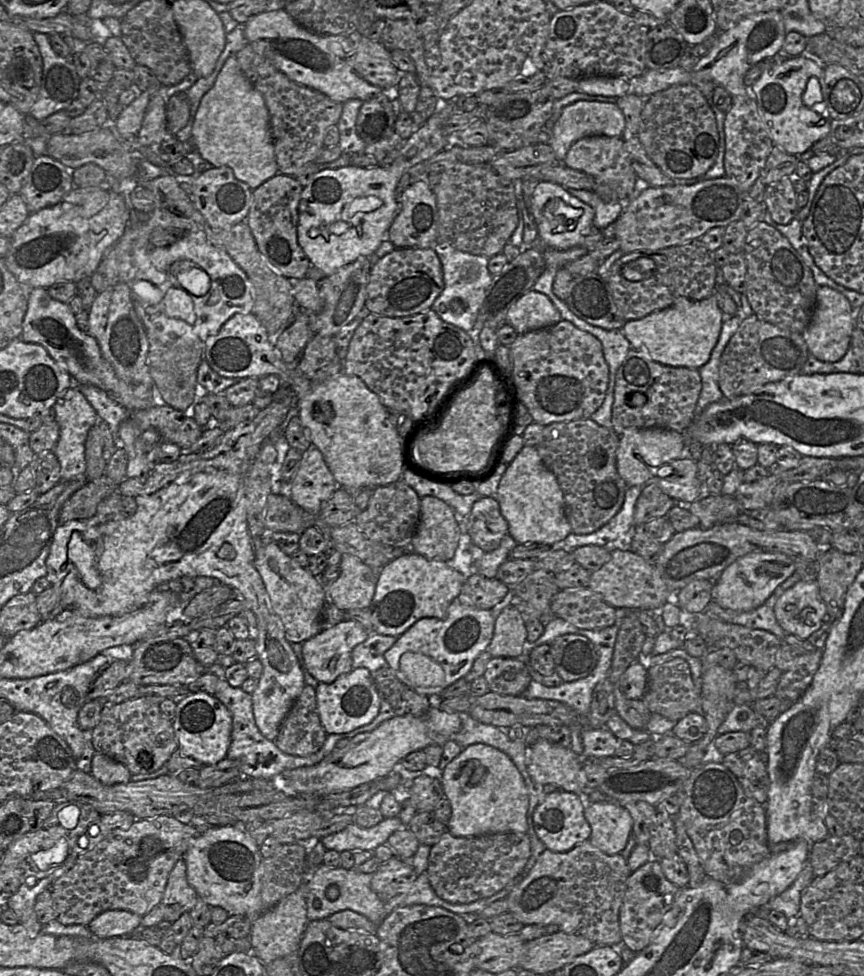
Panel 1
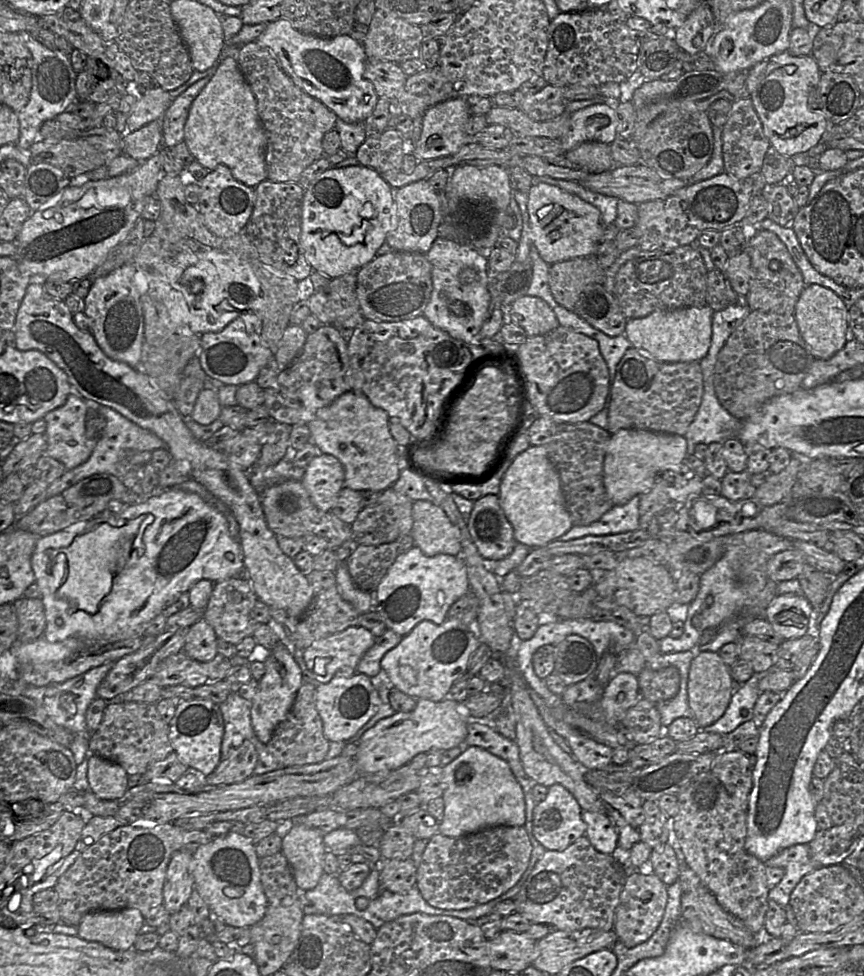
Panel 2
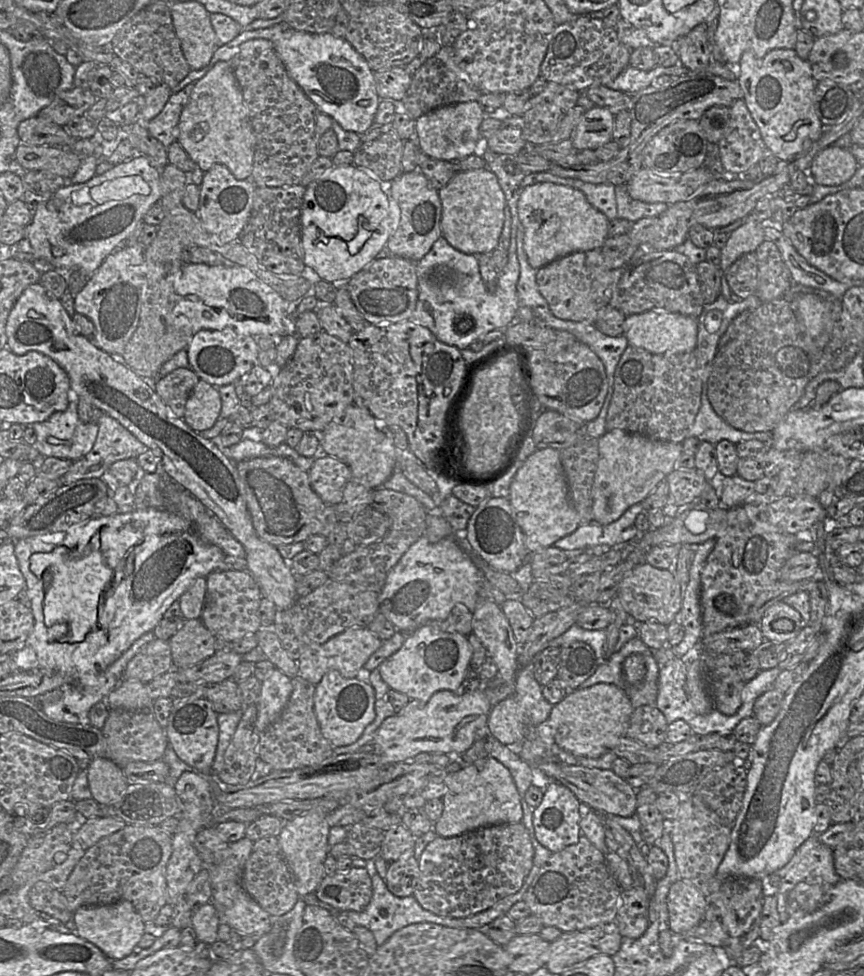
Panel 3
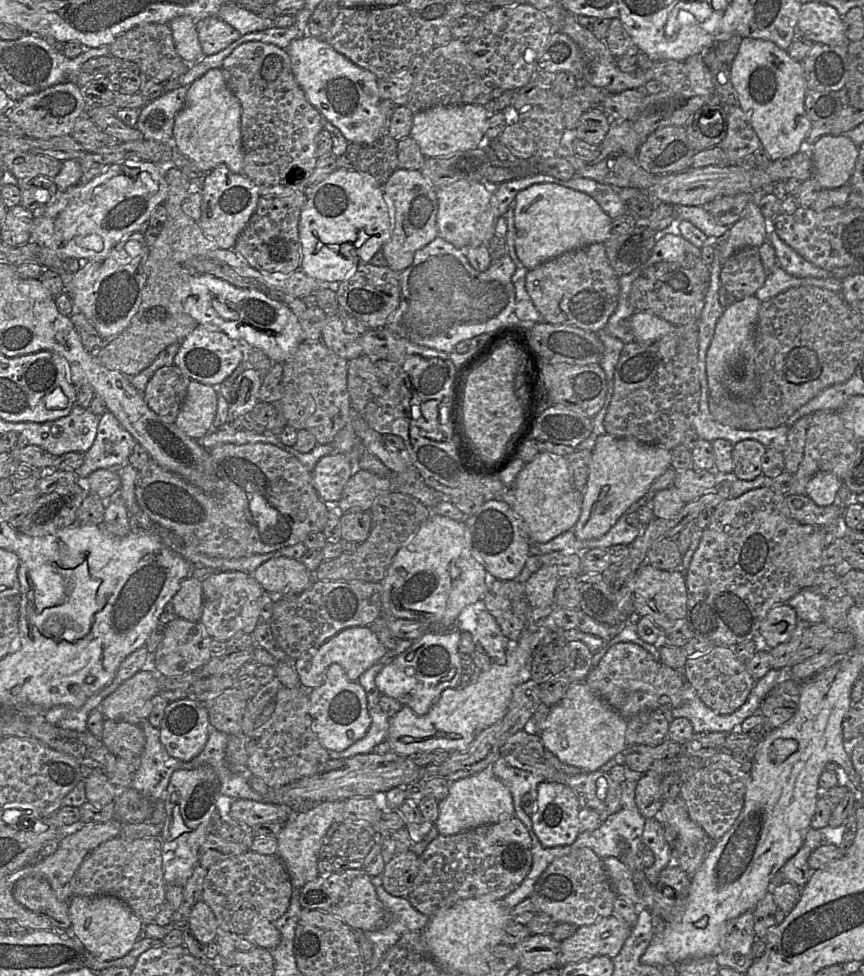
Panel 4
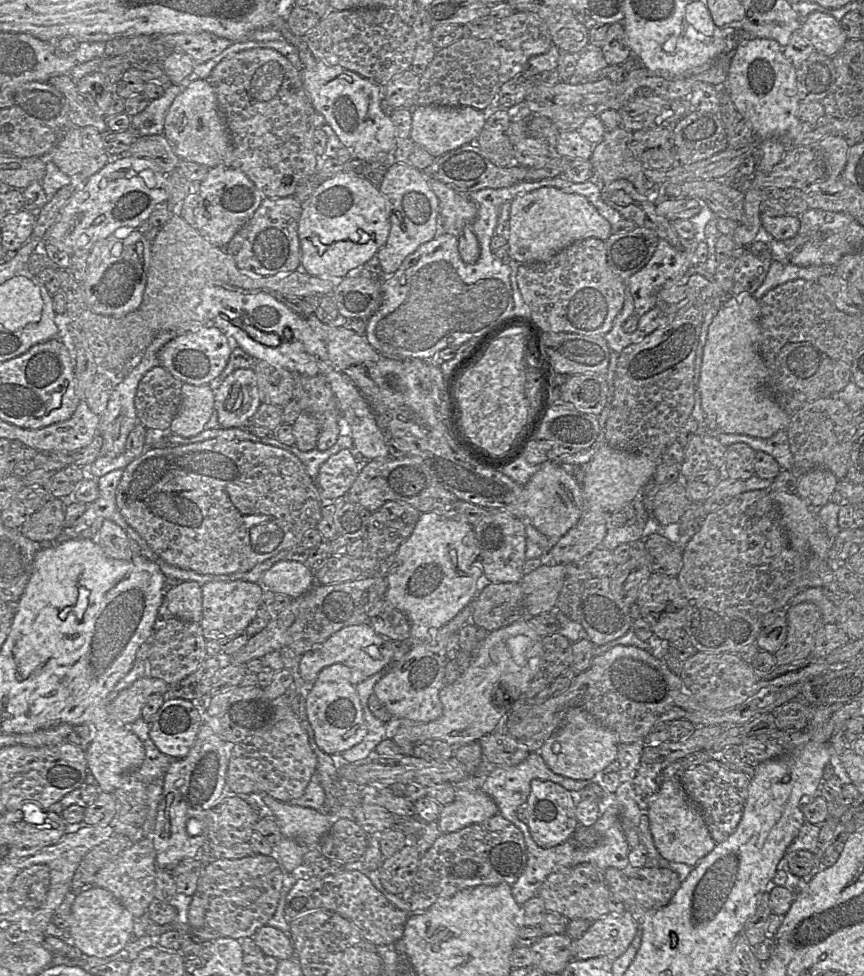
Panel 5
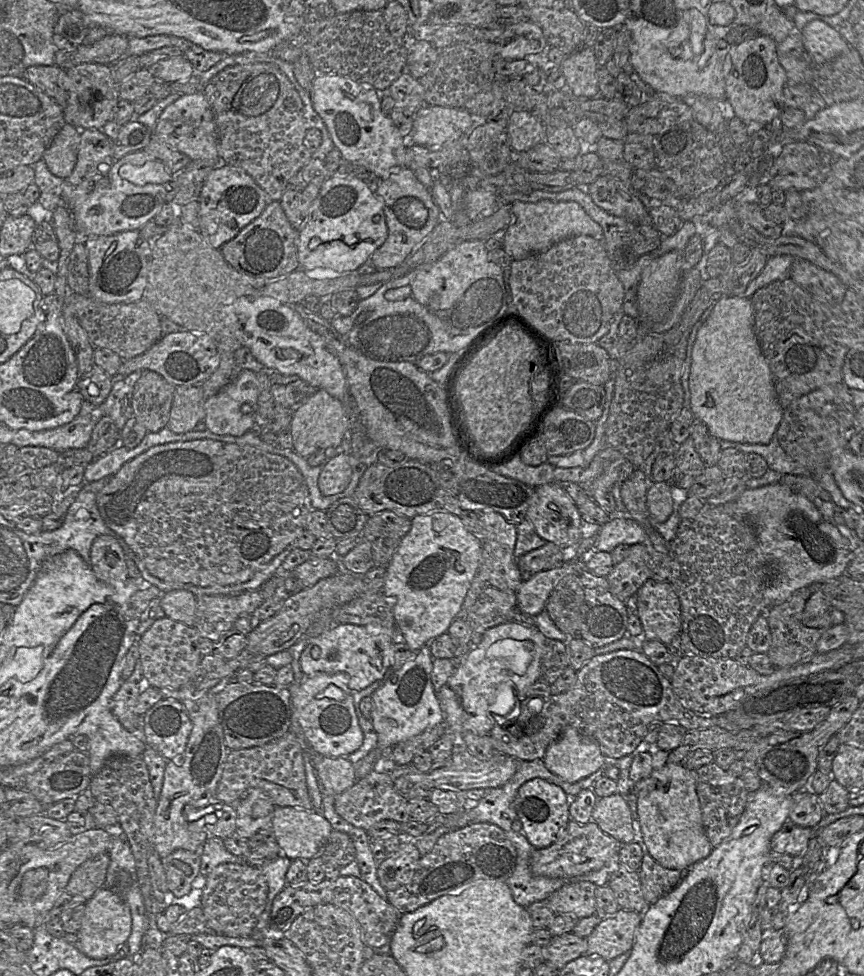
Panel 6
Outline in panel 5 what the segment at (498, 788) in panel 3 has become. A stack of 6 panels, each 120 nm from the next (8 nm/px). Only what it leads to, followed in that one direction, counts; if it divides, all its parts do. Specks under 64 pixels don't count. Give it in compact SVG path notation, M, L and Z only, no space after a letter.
M456 790L453 802L441 807L437 823L441 833L446 834L481 823L497 814L495 801L485 792Z

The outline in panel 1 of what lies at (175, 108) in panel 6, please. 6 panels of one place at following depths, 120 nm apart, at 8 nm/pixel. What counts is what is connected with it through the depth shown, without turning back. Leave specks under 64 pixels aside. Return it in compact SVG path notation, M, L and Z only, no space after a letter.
M235 56L226 60L213 87L201 99L192 140L205 160L214 167L230 167L235 177L252 190L279 173L265 100L243 74Z

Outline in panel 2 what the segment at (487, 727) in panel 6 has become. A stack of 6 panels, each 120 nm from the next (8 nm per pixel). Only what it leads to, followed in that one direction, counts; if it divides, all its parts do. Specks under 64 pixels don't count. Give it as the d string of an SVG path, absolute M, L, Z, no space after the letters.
M418 699L414 710L396 712L381 719L359 740L357 761L362 775L392 771L410 762L419 753L431 749L449 750L465 744L468 716L457 701Z

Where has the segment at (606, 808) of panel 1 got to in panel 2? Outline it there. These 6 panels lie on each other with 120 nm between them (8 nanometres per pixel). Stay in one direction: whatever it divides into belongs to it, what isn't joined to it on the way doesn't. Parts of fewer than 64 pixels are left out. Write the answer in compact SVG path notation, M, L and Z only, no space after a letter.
M582 811L581 817L586 824L585 837L592 846L603 854L611 855L618 843L618 831L613 821L598 812Z

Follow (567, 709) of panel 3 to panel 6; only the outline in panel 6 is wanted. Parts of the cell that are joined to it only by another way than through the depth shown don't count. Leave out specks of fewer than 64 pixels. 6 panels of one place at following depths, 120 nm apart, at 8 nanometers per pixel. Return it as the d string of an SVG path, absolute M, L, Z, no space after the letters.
M566 727L543 757L549 771L575 783L599 770L605 763L598 743L573 727Z

